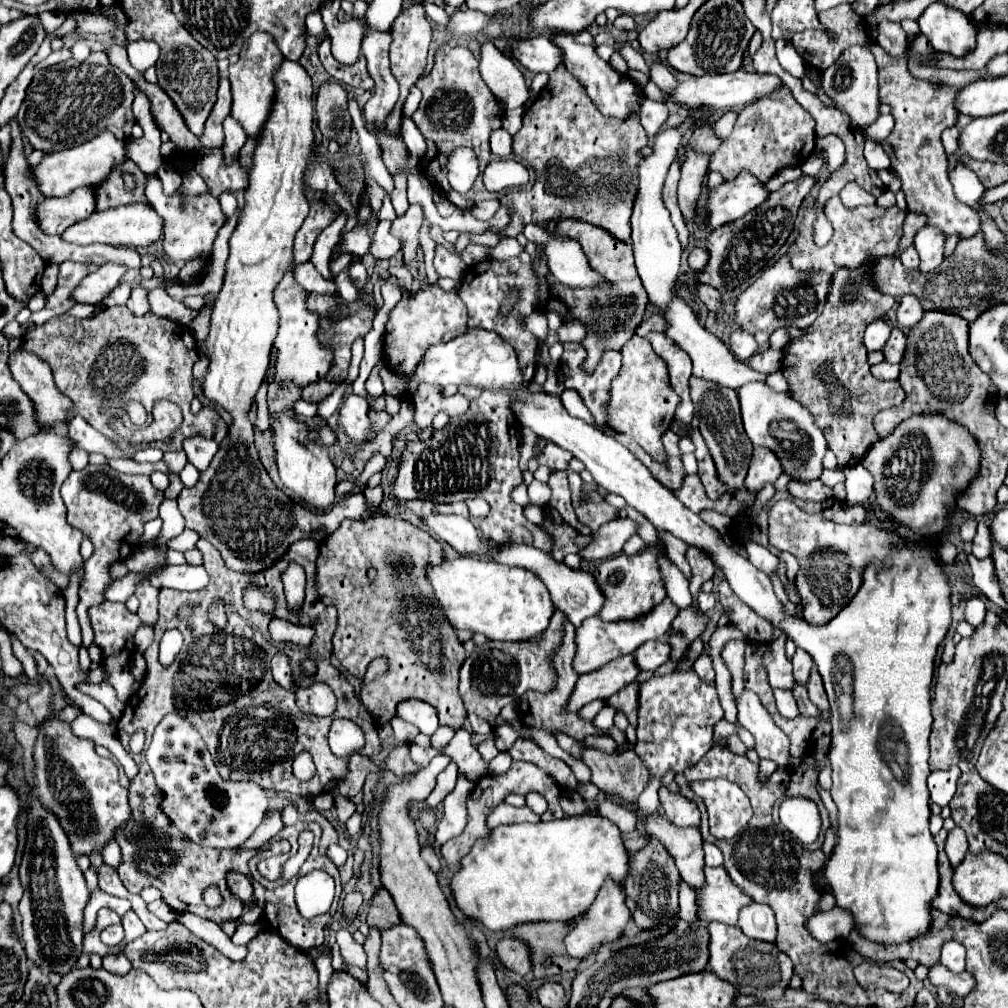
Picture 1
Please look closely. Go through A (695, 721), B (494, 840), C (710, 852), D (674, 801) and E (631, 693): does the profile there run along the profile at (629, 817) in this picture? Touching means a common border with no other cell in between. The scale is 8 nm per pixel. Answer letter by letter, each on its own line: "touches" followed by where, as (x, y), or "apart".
A: touches (636, 822)
B: touches (610, 820)
C: apart
D: apart
E: apart

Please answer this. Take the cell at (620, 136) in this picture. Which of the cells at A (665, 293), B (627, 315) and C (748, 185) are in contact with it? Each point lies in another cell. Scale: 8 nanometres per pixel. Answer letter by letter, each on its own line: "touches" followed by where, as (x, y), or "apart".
A: touches (635, 199)
B: touches (597, 227)
C: apart

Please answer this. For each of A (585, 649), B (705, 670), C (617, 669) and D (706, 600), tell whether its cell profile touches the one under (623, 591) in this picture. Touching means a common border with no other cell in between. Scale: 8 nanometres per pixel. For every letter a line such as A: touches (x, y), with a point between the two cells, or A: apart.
A: touches (632, 619)
B: apart
C: apart
D: apart

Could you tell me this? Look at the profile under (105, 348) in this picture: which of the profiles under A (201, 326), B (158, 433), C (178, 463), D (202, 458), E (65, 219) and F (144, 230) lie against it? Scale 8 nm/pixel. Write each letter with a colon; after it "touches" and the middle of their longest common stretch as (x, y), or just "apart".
A: touches (192, 334)
B: touches (180, 421)
C: touches (174, 450)
D: touches (192, 435)
E: apart
F: apart

